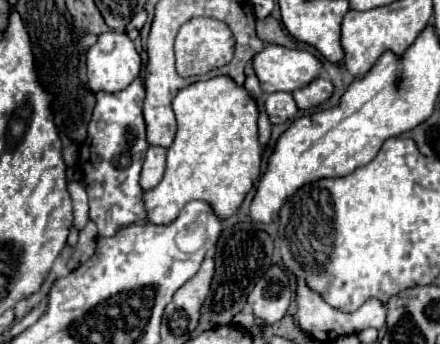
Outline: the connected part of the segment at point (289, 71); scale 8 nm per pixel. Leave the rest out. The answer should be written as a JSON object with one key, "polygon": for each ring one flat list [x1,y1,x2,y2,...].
{"polygon":[[267,45,253,57,253,69,261,81,263,93,293,93,315,81,323,71,323,63,309,51]]}

